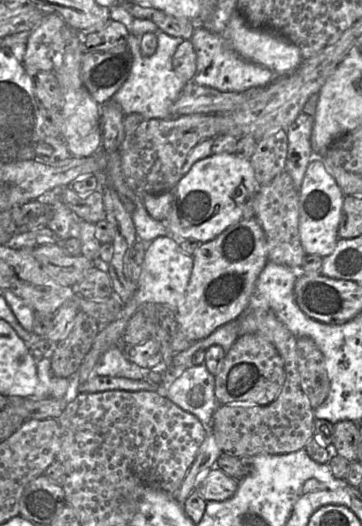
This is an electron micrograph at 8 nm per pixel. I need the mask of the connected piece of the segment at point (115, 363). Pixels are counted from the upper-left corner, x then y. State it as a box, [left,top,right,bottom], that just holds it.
[96,345,151,380]

